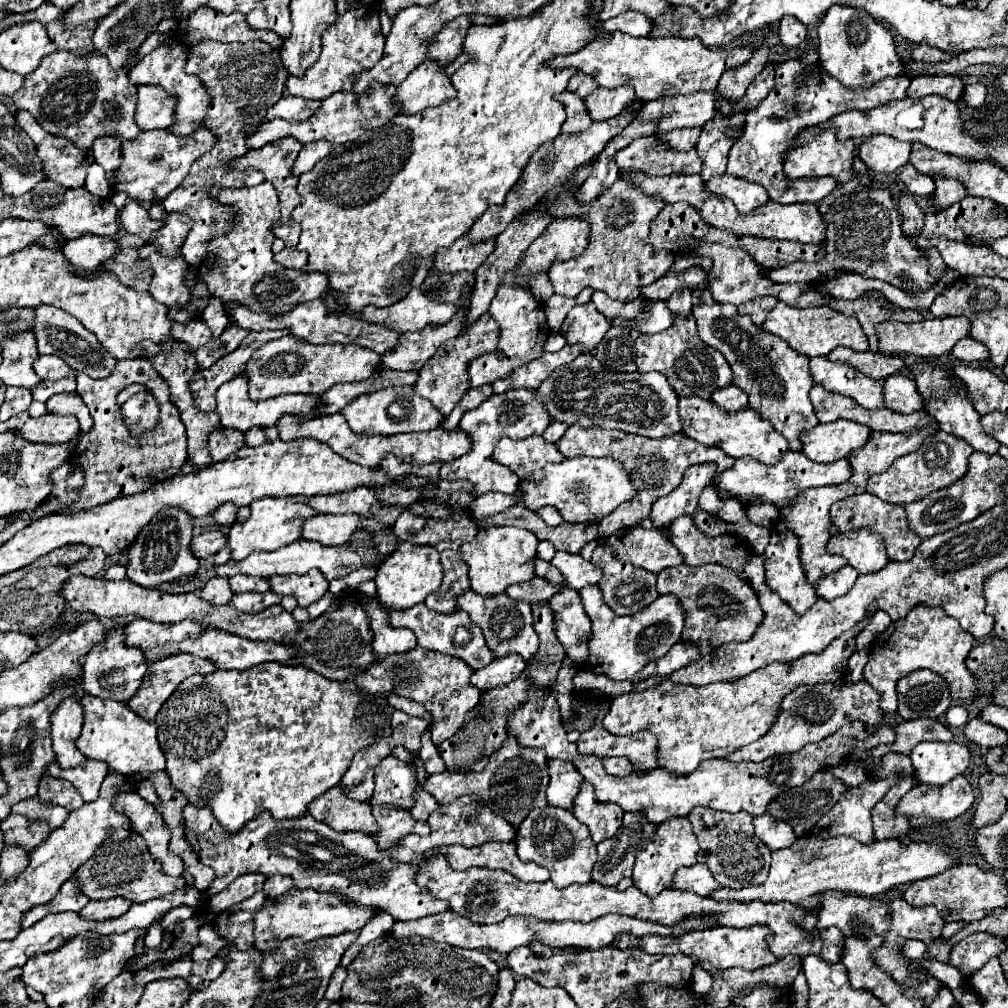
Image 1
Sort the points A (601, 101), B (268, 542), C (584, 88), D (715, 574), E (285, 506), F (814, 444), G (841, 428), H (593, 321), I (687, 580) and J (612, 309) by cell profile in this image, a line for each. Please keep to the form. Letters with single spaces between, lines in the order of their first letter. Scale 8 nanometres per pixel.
A
B E
C
D I
F G
H
J

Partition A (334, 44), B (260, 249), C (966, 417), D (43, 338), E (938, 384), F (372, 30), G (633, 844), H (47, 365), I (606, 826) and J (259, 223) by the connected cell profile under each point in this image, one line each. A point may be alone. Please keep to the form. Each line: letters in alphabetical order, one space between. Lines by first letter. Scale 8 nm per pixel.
A F
B J
C E
D
G
H
I

